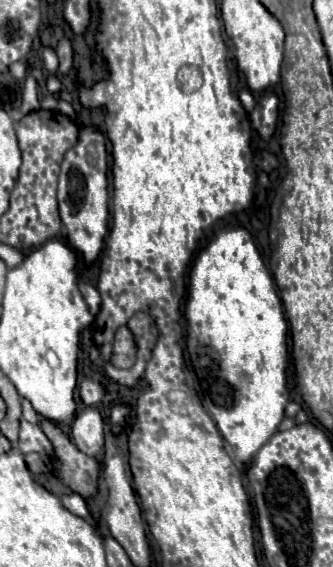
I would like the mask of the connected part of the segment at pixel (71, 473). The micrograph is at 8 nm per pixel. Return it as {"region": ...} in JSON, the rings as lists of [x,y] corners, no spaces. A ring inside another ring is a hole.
{"region":[[[42,420],[42,430],[54,444],[56,456],[60,460],[58,478],[62,480],[62,484],[66,484],[72,492],[80,494],[84,500],[96,496],[100,462],[80,452],[54,422]]]}

